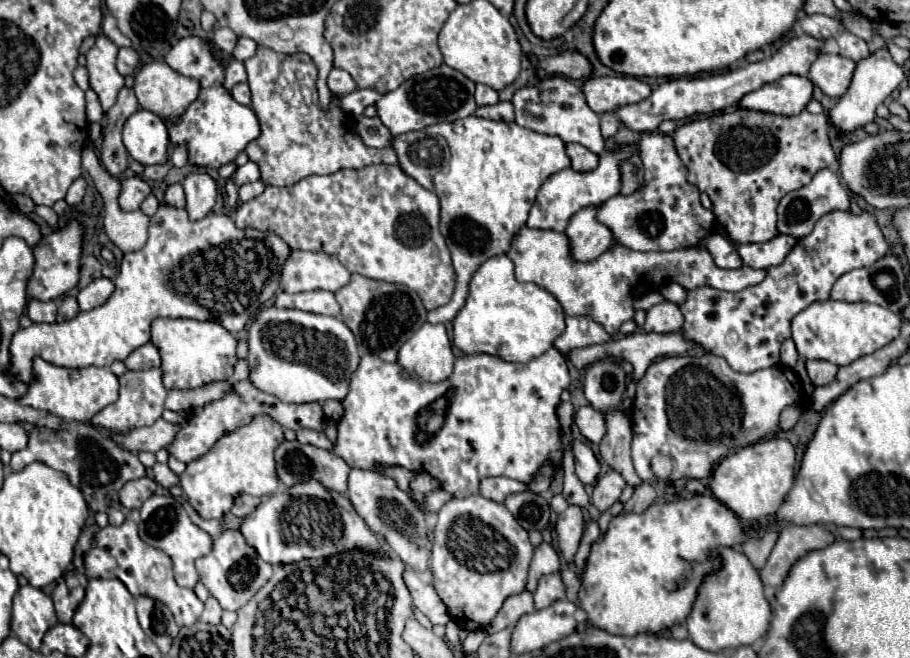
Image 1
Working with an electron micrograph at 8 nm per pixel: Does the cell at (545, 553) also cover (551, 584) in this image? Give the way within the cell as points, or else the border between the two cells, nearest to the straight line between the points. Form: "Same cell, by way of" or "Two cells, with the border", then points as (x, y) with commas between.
Two cells, with the border (532, 593), (535, 592), (535, 590), (537, 589), (538, 581), (543, 576), (546, 576), (547, 574), (555, 574), (555, 572), (560, 572)

